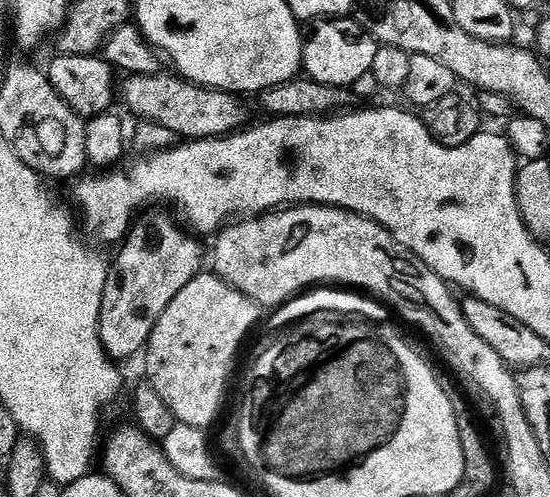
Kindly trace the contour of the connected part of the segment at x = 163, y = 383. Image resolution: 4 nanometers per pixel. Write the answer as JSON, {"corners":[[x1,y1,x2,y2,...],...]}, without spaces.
{"corners":[[211,271,200,272,165,307,146,344,145,377,182,424,207,431,218,419,235,356,259,313,260,306]]}

